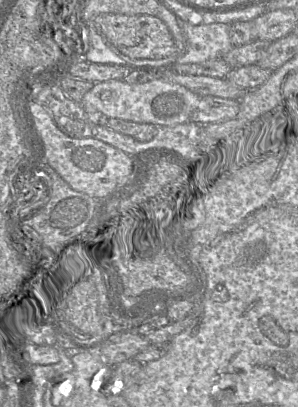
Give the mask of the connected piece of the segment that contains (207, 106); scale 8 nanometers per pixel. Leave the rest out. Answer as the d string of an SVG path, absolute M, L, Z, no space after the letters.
M200 96L197 109L190 116L196 124L220 124L232 120L238 113L239 102L214 96Z

